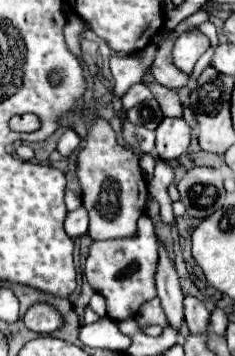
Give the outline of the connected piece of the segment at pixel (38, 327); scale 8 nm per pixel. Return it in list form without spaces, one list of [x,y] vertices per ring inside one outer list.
[[[33,304],[25,314],[25,326],[39,334],[51,334],[63,326],[63,316],[49,304]]]

